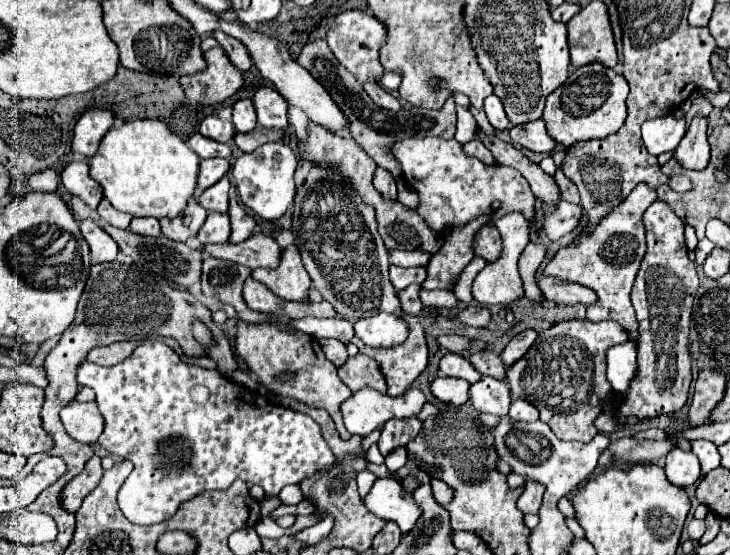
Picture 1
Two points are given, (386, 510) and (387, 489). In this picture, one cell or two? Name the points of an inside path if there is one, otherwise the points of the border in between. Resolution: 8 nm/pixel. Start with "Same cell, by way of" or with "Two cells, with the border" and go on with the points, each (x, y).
Same cell, by way of (384, 500)

